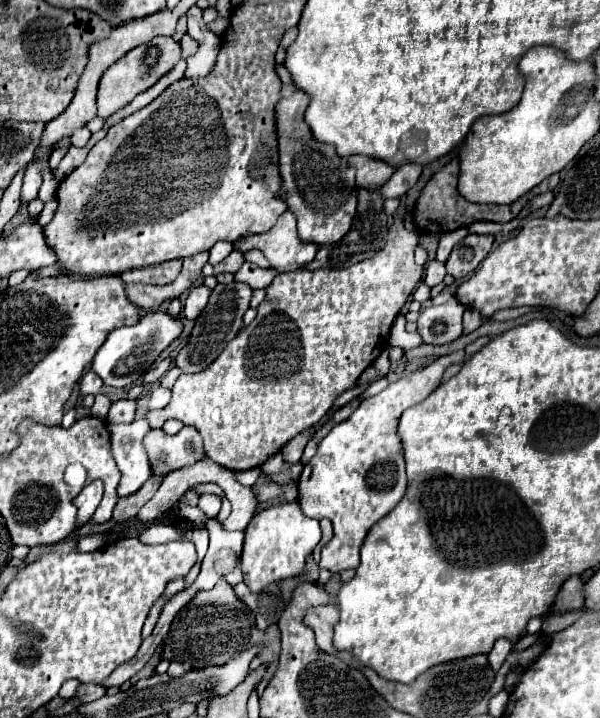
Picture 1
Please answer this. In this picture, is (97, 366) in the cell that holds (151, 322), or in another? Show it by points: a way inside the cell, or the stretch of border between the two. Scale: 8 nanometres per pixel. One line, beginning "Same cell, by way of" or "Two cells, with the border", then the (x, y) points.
Same cell, by way of (126, 340)

